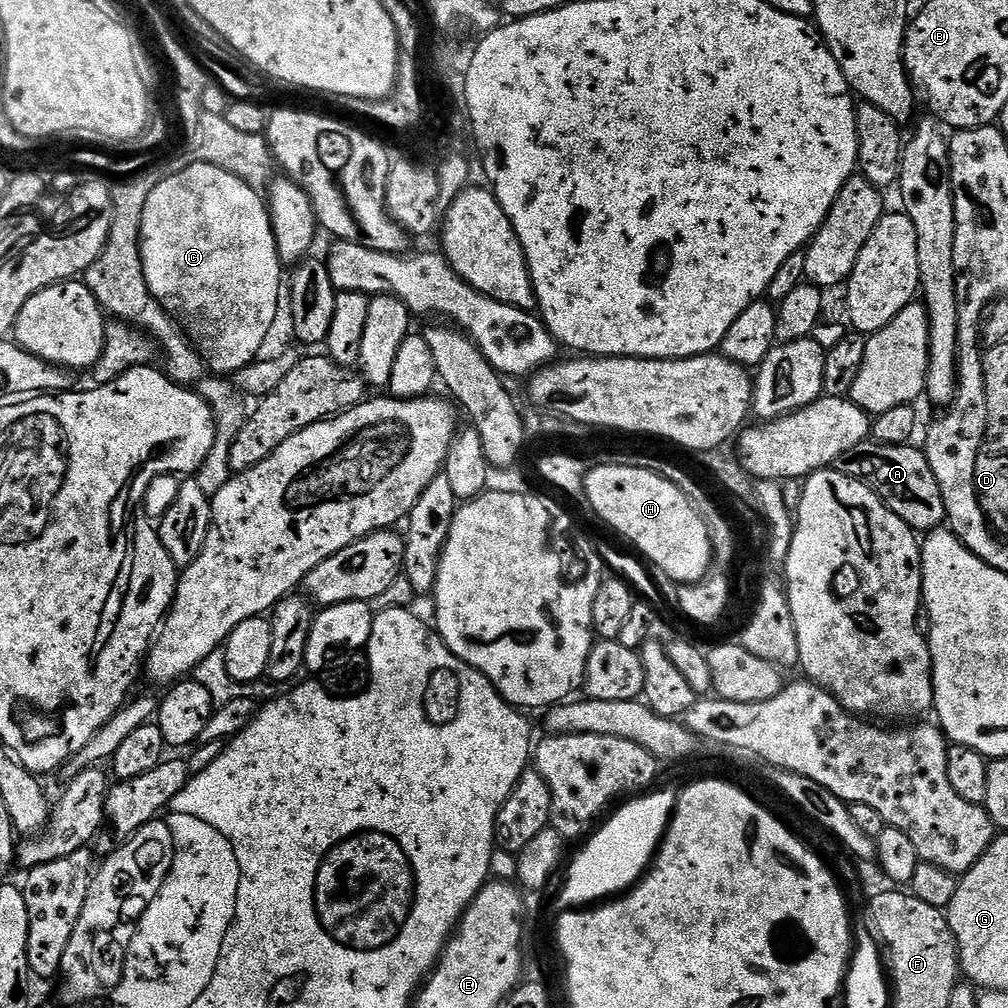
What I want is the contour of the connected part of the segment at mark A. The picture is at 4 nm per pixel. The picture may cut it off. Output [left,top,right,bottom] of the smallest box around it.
[834,442,945,534]

